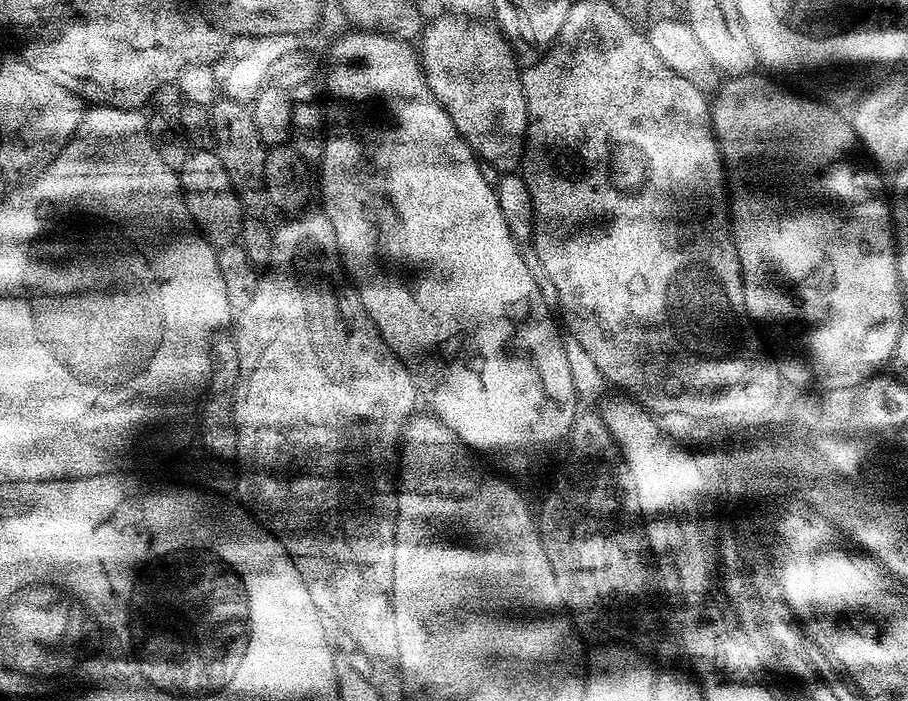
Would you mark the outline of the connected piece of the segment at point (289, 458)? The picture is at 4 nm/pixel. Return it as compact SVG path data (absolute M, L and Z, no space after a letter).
M322 210L308 211L301 211L285 219L288 221L280 229L275 229L275 248L271 267L260 276L258 286L254 290L254 298L250 298L250 302L239 309L240 317L236 320L234 335L238 346L240 381L236 387L232 413L238 434L236 456L244 463L245 472L245 476L239 477L238 484L241 489L244 487L244 496L254 507L268 512L264 516L263 523L268 531L282 542L294 566L298 566L298 574L302 574L302 582L306 582L306 591L310 594L321 617L329 621L332 619L334 623L341 624L346 631L352 632L350 640L364 650L374 662L391 661L395 657L398 642L398 634L394 634L394 606L392 605L398 491L394 483L394 473L398 468L398 453L404 427L417 411L418 393L410 370L406 370L406 366L397 358L394 350L386 346L386 342L380 337L378 326L374 326L370 314L366 314L366 306L362 306L362 298L356 292L356 285L344 270L338 238L330 218L326 218Z

